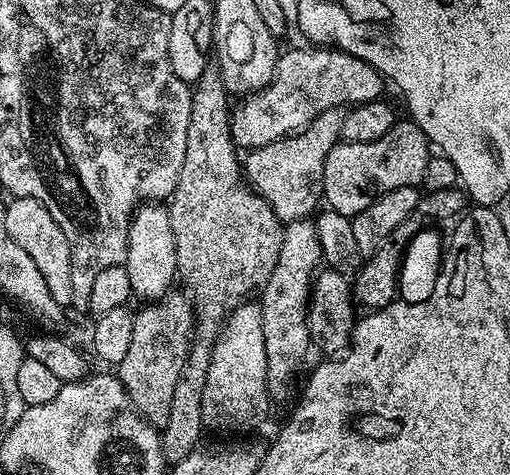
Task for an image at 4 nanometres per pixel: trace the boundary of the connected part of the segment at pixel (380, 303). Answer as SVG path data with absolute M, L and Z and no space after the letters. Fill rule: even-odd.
M452 188L443 191L433 191L420 197L417 208L410 219L402 222L391 237L380 244L378 250L366 259L367 262L359 270L359 275L353 278L353 298L360 307L368 306L368 311L383 310L396 301L399 293L399 269L403 260L403 253L411 242L416 231L424 229L423 218L451 218L462 215L468 209L469 199L462 189ZM363 305L363 306L362 306Z

